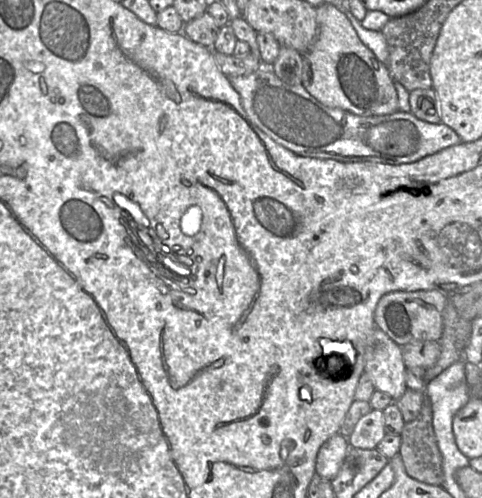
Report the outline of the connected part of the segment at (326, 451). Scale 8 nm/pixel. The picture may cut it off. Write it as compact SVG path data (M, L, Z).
M337 433L319 449L316 461L317 479L332 481L339 473L349 450L347 437Z

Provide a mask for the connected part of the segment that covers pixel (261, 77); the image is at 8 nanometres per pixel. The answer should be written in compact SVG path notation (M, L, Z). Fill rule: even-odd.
M261 65L251 74L227 78L239 93L242 107L249 119L277 143L300 156L341 162L404 164L416 162L461 142L459 135L449 126L442 122L423 121L411 112L396 111L388 115L365 117L327 107L316 100L303 85L292 86L282 81L274 73L272 66Z

